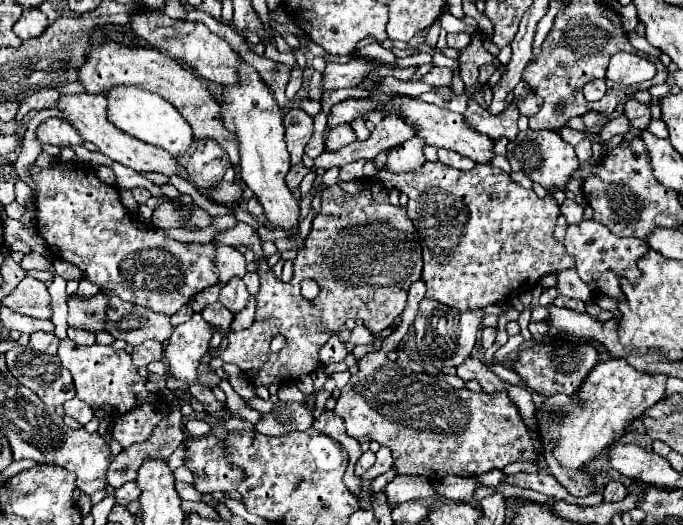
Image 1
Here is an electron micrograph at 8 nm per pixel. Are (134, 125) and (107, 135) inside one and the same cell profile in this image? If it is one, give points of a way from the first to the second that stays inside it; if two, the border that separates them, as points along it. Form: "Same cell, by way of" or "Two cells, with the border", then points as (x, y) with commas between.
Two cells, with the border (107, 106), (106, 116), (111, 125), (117, 126), (118, 130), (122, 130), (123, 133), (129, 134), (131, 137), (154, 145)

